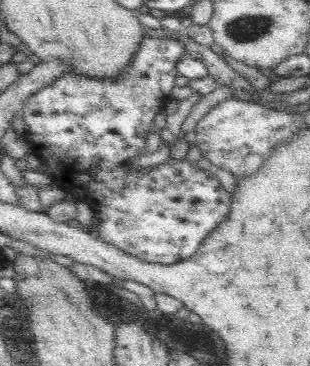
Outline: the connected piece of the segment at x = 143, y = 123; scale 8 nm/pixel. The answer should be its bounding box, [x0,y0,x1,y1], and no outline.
[21,37,232,265]

